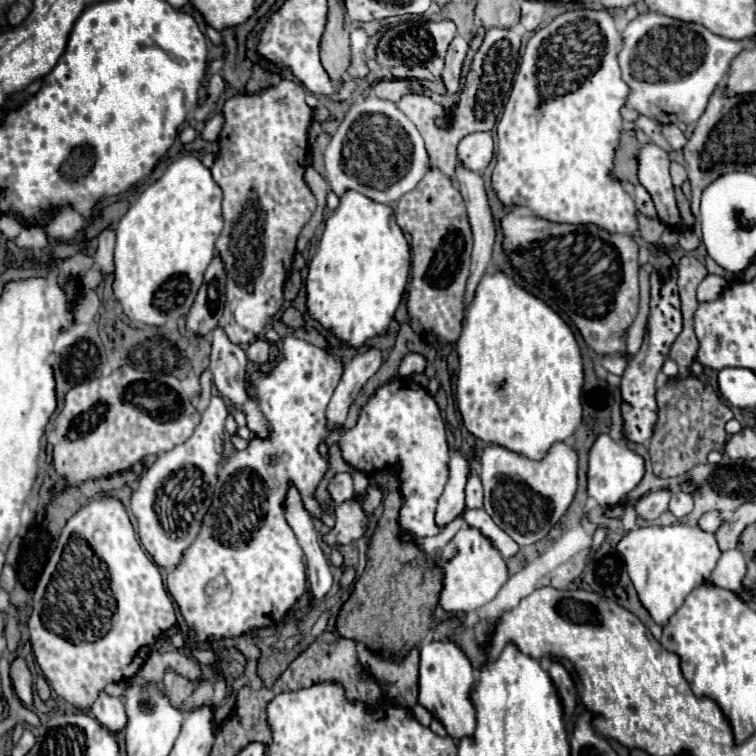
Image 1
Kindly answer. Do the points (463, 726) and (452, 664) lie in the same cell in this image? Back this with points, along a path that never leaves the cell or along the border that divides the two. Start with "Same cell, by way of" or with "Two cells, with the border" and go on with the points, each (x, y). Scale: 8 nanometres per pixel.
Same cell, by way of (466, 723), (451, 699)

